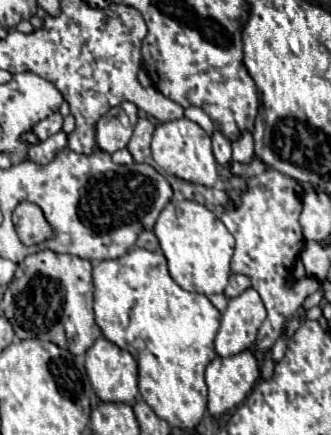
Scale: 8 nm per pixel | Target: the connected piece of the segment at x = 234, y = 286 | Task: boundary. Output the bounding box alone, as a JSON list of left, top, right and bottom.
[224,274,250,298]

